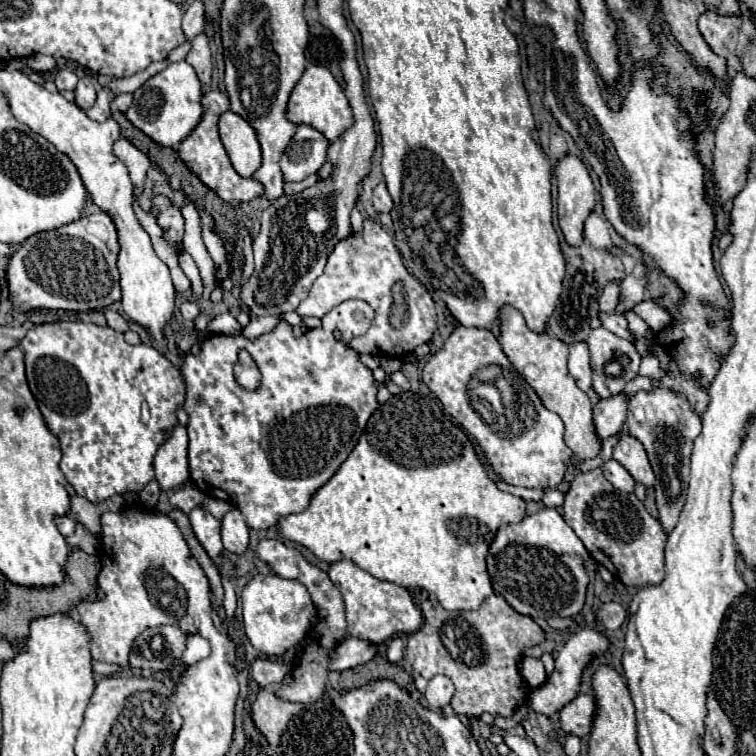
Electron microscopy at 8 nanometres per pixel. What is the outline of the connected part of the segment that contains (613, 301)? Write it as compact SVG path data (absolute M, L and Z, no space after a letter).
M608 284L602 292L602 296L598 298L598 304L600 304L600 310L612 310L616 304L618 304L618 298L620 298L620 288L618 284Z

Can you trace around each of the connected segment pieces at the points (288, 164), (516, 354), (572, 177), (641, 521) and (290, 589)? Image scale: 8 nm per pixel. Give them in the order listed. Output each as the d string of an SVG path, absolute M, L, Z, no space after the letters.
M300 124L280 158L284 180L300 182L310 174L316 174L326 162L326 146L328 142L318 130Z
M502 306L502 310L500 310L498 342L504 350L504 354L508 356L508 360L518 370L518 374L522 374L524 380L536 390L542 404L562 418L562 422L566 426L564 440L566 440L568 448L572 448L574 456L580 460L594 458L600 452L600 440L598 440L598 436L594 432L594 424L592 424L592 404L590 404L590 398L586 396L586 392L582 392L576 386L576 380L572 380L572 376L568 374L568 368L566 368L568 346L562 340L552 338L546 330L540 334L532 332L524 322L522 312L518 312L514 306Z
M564 156L556 166L558 224L568 246L582 244L584 222L594 208L594 184L588 168L576 156Z
M600 468L580 472L566 492L562 506L564 522L576 532L590 556L608 568L624 586L638 588L640 584L658 584L664 580L664 546L666 534L634 492L614 488Z
M276 574L254 576L242 590L244 630L252 646L268 656L282 656L288 648L306 638L314 602L310 592L298 580L286 580Z

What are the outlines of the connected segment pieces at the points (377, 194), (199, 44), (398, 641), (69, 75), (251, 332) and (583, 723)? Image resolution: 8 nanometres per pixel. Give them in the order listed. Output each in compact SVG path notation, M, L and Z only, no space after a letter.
M380 182L374 188L374 208L376 208L376 212L390 212L392 210L392 198L390 198L384 182Z
M200 34L192 40L192 50L188 52L186 62L196 70L196 76L202 82L202 86L208 86L210 84L210 74L212 74L212 58L210 58L210 48L208 48L206 34Z
M394 638L390 642L390 646L388 646L388 662L392 662L392 664L402 662L402 646L404 646L402 638Z
M58 70L56 76L54 76L54 82L56 82L56 86L60 90L74 90L78 78L76 78L76 74L72 70Z
M260 316L256 320L250 320L250 324L242 330L242 334L248 338L258 338L258 336L270 332L278 320L280 320L278 316Z
M580 694L576 696L570 704L566 704L560 710L560 728L566 736L586 736L592 726L592 716L594 716L594 698L590 694Z

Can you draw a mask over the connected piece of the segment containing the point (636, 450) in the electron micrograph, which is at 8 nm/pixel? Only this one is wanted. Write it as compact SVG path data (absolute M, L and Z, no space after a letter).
M618 434L618 444L614 446L614 460L618 460L636 482L644 486L654 484L654 472L650 468L646 450L642 442L636 440L634 436Z

